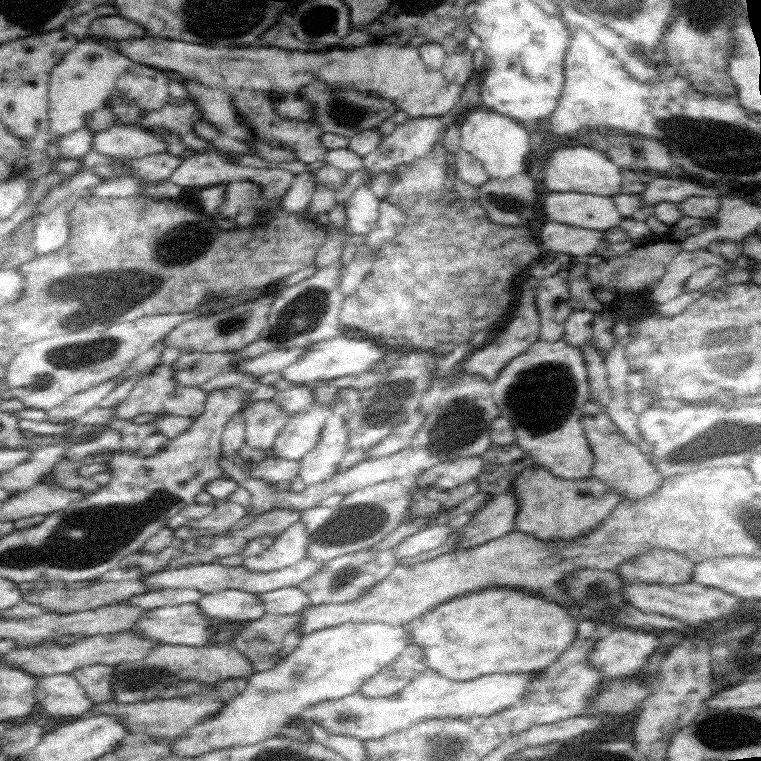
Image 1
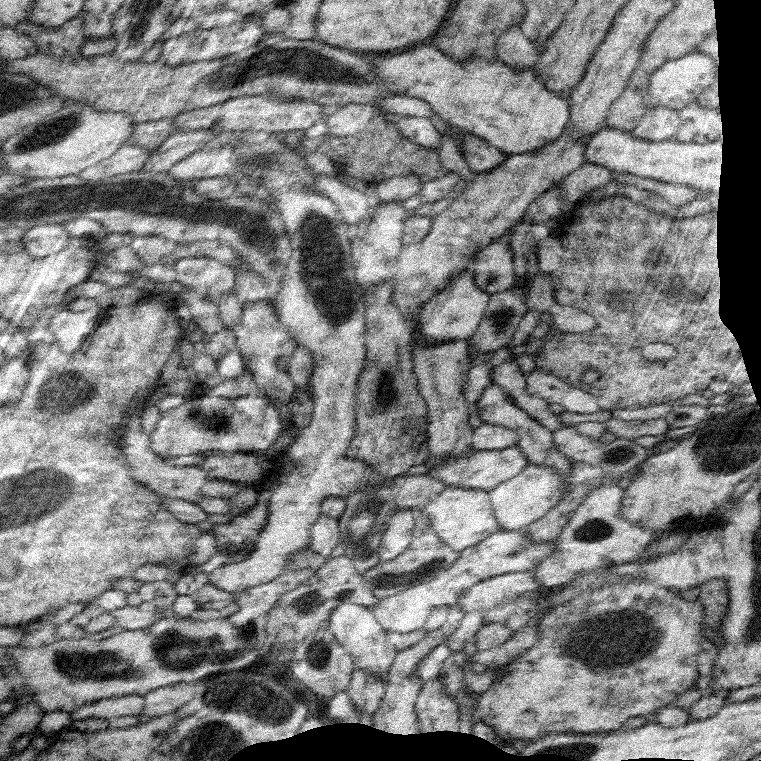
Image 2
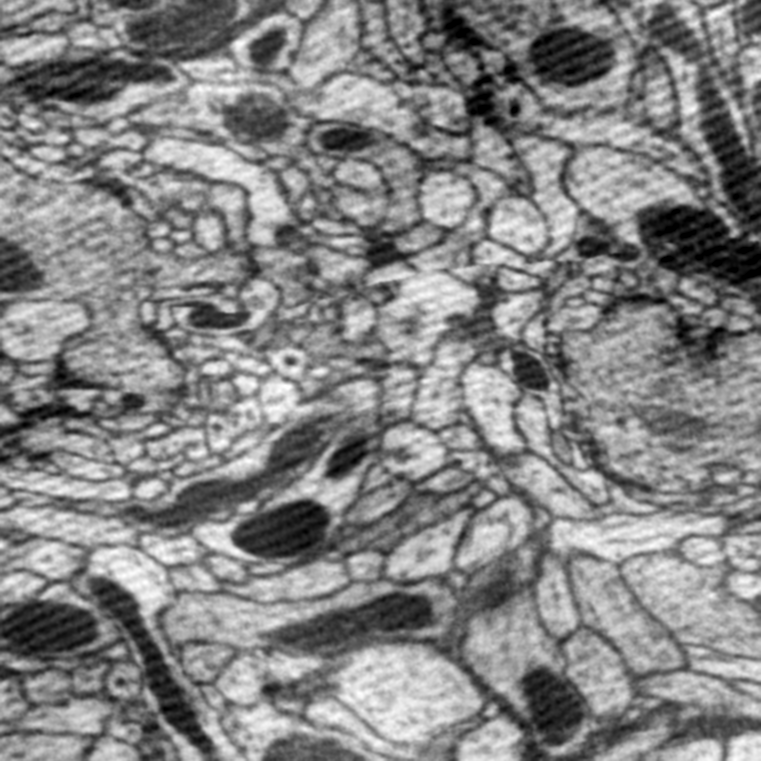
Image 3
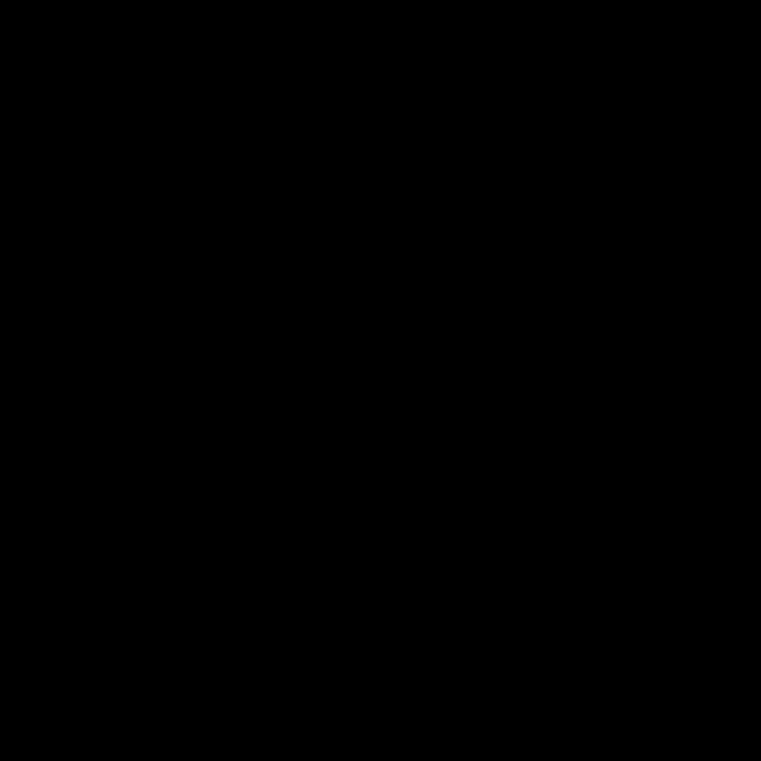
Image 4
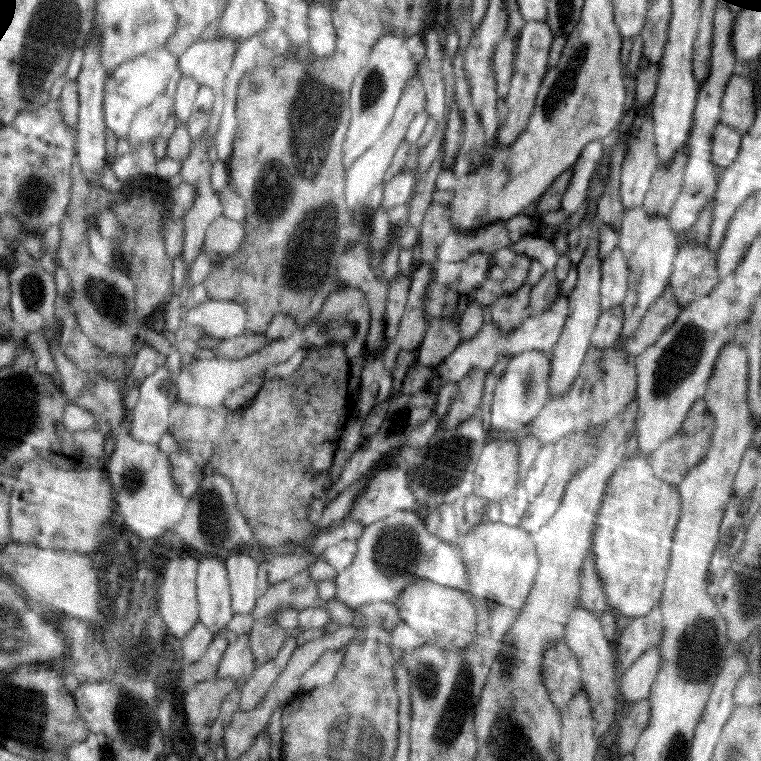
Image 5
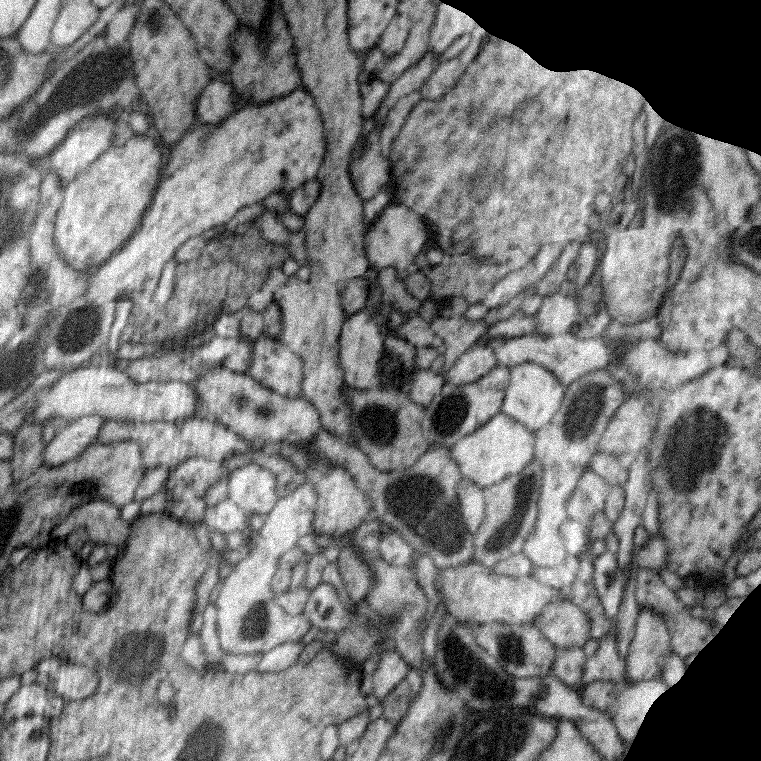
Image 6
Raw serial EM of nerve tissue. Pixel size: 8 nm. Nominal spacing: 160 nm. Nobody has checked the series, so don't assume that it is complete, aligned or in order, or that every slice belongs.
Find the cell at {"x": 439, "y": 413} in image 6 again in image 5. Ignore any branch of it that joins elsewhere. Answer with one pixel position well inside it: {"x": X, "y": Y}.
{"x": 215, "y": 609}

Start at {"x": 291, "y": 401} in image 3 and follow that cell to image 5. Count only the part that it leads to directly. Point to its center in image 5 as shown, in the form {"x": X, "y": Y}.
{"x": 539, "y": 334}

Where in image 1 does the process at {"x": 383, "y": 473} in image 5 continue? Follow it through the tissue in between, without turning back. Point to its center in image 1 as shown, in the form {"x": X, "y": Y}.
{"x": 521, "y": 333}

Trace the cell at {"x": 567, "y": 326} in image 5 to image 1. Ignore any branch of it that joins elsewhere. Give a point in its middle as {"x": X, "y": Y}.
{"x": 211, "y": 579}

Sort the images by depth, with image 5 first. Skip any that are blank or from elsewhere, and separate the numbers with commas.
5, 1, 3, 2, 6

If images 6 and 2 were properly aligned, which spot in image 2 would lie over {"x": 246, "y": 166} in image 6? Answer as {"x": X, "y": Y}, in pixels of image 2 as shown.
{"x": 477, "y": 97}

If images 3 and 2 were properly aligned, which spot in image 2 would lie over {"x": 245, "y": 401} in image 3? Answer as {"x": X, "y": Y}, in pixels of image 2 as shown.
{"x": 226, "y": 307}

